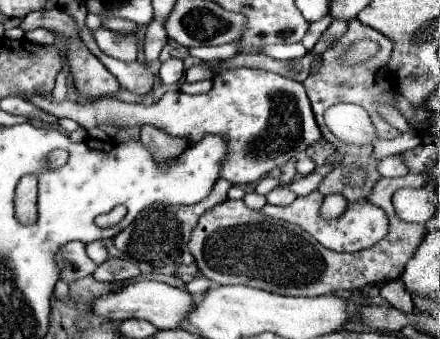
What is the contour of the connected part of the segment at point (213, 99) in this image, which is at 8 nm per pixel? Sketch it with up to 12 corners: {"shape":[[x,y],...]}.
{"shape":[[251,68],[157,104],[27,96],[83,128],[153,124],[227,140],[221,178],[253,184],[321,132],[305,86]]}

